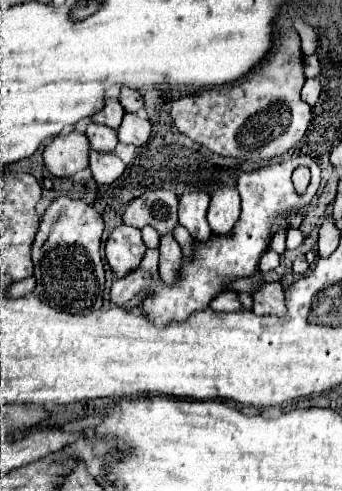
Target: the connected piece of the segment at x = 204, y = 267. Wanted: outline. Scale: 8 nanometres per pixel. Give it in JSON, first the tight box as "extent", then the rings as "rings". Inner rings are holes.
{"extent":[139,156,321,326],"rings":[[[297,156],[283,162],[267,164],[251,172],[241,172],[237,180],[237,190],[241,196],[241,216],[235,222],[233,232],[223,234],[223,236],[211,234],[211,238],[205,242],[193,240],[191,254],[181,258],[177,282],[171,286],[163,282],[149,286],[147,294],[143,296],[139,304],[141,314],[157,326],[167,326],[169,322],[175,322],[175,320],[187,320],[193,312],[207,310],[209,302],[221,292],[225,292],[229,282],[253,276],[263,252],[269,246],[271,226],[277,220],[277,216],[291,214],[309,206],[319,190],[319,180],[321,180],[319,166],[309,156]],[[297,166],[307,166],[311,170],[311,184],[303,196],[295,192],[293,182],[291,182],[291,174]]]}

